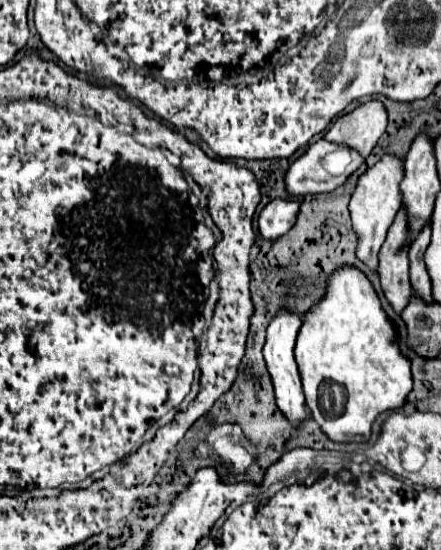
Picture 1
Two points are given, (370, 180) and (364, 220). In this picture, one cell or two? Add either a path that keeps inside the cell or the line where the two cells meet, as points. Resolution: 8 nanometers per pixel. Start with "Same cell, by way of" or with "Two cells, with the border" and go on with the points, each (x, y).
Same cell, by way of (367, 203)

